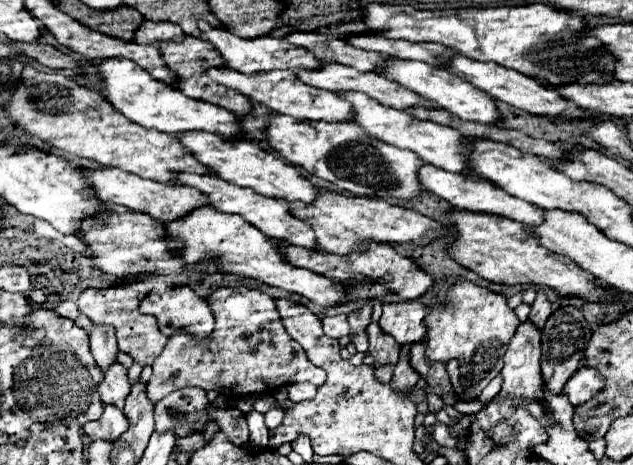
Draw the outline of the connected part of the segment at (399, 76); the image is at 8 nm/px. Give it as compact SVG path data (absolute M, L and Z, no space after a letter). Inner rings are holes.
M392 58L380 74L410 88L416 94L436 102L440 108L452 112L454 116L458 116L462 120L472 120L472 122L480 122L480 124L496 124L502 120L502 114L498 112L494 98L490 98L484 90L468 84L460 76L452 76L452 72L448 72L446 68L438 68L438 66L430 66L430 64L414 62L414 60L394 60Z

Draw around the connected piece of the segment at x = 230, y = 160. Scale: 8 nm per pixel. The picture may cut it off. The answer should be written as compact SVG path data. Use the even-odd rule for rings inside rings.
M186 132L182 134L182 144L184 148L192 150L194 156L208 168L212 168L220 178L226 182L232 182L236 186L252 188L260 192L262 196L278 198L278 200L288 200L288 202L304 202L310 204L314 202L318 188L310 184L306 178L298 174L298 170L292 164L286 164L284 160L276 158L274 154L262 150L256 142L250 140L224 140L218 134L212 132Z

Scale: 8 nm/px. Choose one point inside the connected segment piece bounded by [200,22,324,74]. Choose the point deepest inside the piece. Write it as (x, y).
(263, 54)

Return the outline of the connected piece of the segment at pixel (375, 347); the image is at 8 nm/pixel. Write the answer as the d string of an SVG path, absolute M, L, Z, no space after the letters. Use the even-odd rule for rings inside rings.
M370 322L366 332L368 332L368 342L370 342L368 354L376 360L374 362L376 378L380 382L390 382L394 366L396 366L398 356L400 356L400 346L396 344L396 340L392 340L392 336L380 332L376 322Z

